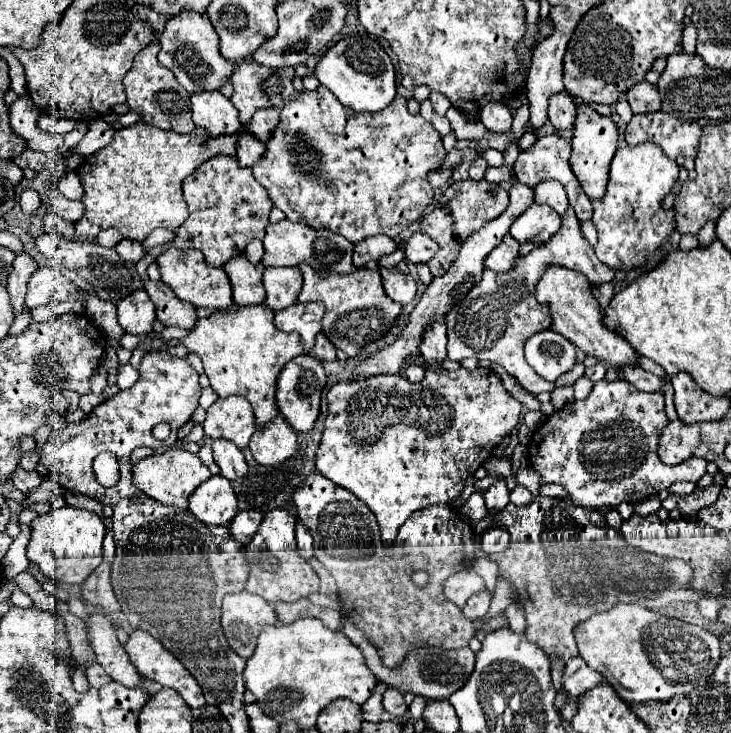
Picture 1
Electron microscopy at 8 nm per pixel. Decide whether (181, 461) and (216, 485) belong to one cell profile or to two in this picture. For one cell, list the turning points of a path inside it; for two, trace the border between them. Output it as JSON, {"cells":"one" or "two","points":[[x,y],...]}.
{"cells":"two","points":[[189,509],[190,495],[192,495],[192,493],[194,493],[194,491],[200,485],[202,485],[204,481],[207,481],[212,475]]}

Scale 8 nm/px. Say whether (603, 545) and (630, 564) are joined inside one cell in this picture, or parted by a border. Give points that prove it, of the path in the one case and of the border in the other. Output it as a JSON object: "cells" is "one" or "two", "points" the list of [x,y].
{"cells":"one","points":[[613,561]]}

